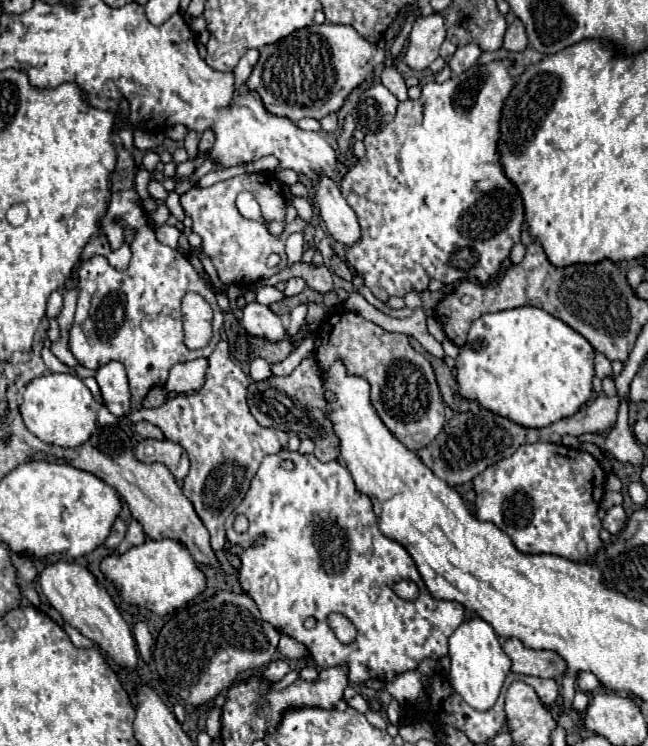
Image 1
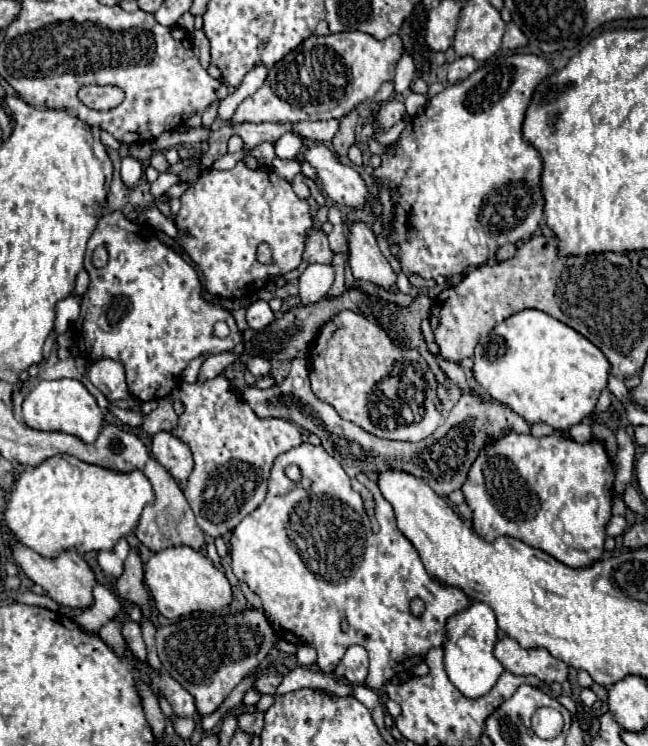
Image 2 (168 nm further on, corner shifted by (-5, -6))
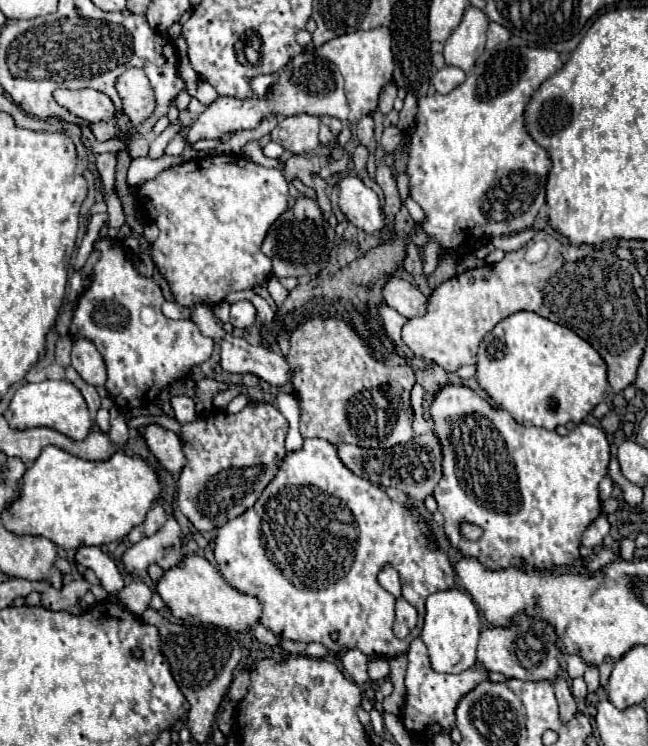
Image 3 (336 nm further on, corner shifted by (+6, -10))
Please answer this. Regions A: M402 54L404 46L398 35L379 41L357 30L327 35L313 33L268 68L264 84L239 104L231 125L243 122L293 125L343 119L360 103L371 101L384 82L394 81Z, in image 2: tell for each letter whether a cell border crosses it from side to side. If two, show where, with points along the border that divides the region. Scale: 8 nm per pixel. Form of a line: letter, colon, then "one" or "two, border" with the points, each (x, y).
A: one

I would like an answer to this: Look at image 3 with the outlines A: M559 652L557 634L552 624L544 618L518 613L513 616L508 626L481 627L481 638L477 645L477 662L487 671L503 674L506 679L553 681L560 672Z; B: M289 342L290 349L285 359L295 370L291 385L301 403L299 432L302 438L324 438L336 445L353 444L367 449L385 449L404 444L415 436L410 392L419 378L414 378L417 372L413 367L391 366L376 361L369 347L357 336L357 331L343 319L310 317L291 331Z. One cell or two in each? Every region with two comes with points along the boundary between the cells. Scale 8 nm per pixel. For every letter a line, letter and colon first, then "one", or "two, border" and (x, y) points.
A: one
B: one

